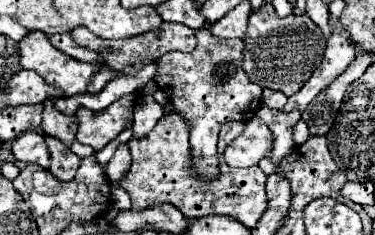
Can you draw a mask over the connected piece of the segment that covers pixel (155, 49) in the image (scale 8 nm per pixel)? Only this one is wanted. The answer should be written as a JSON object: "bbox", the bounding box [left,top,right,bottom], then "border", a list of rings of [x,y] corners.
{"bbox":[71,22,197,76],"border":[[[163,22],[157,30],[151,30],[151,32],[141,34],[141,36],[133,36],[129,40],[101,40],[95,34],[91,34],[87,28],[75,28],[71,32],[71,36],[79,46],[101,54],[101,58],[105,58],[105,64],[109,68],[113,68],[113,70],[117,70],[119,74],[125,74],[125,76],[127,74],[137,74],[145,64],[159,60],[161,54],[167,54],[171,50],[191,52],[195,48],[195,44],[197,44],[197,40],[193,36],[193,30],[189,30],[187,26],[175,24],[175,22]]]}

